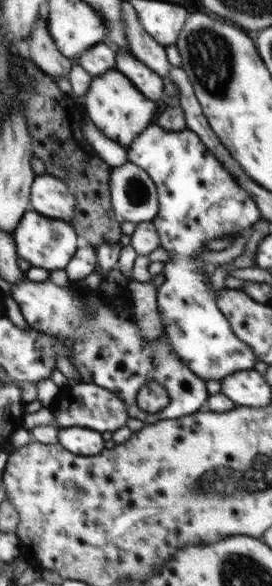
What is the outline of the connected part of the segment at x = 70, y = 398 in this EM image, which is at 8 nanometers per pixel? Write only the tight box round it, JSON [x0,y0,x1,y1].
[51,383,130,433]

